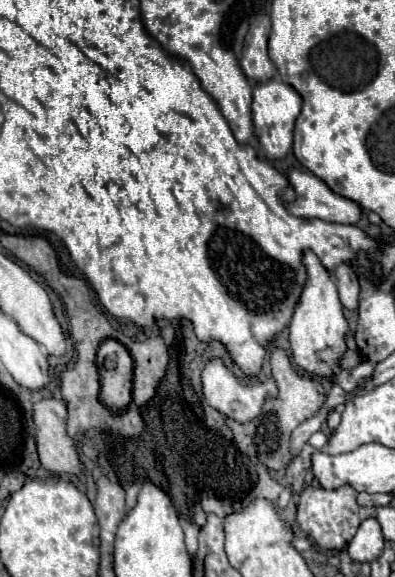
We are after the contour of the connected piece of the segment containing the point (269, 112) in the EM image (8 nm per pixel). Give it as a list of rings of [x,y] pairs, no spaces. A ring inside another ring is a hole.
[[[271,79],[267,83],[257,83],[253,89],[253,127],[257,137],[257,153],[265,161],[277,161],[287,155],[287,151],[293,145],[293,127],[295,119],[301,113],[301,95],[287,83],[279,79]]]

